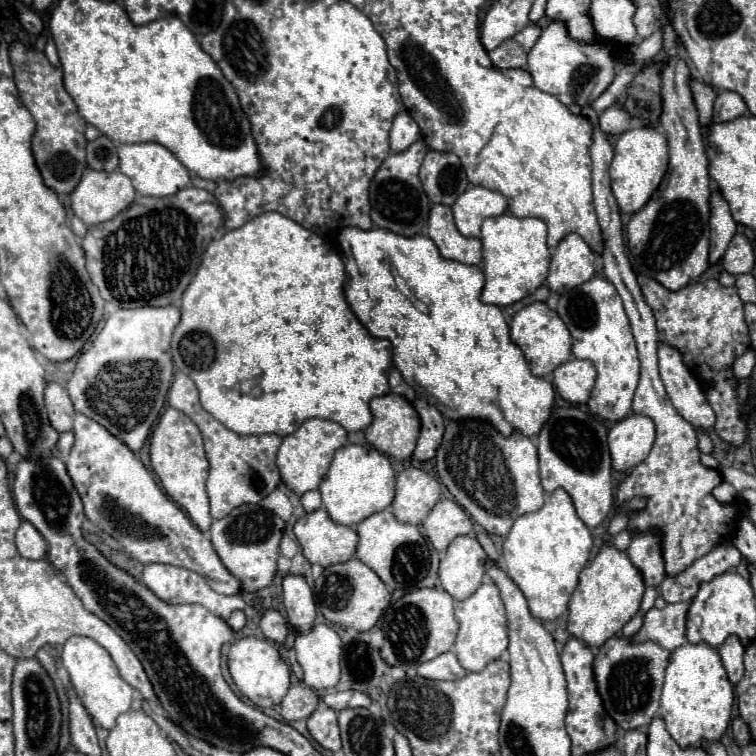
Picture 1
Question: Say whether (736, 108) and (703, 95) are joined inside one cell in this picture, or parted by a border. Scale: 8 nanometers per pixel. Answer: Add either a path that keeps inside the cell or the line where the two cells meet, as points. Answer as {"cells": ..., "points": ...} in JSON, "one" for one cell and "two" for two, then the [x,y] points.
{"cells":"two","points":[[713,122],[713,104],[716,100],[716,97],[718,96],[718,92]]}

